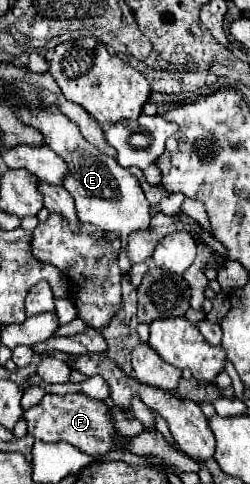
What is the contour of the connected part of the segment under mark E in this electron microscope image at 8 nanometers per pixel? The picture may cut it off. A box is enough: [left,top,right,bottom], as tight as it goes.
[18,107,150,272]

